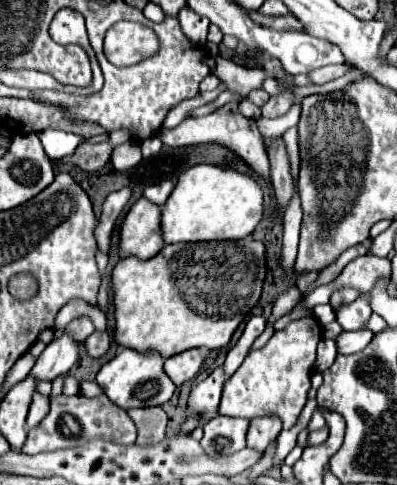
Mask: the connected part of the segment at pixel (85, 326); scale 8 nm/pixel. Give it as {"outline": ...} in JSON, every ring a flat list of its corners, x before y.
{"outline":[[77,318,75,322,67,324,69,334,73,334,73,338,77,338,77,342,85,342,91,334,93,334,93,324,89,318]]}

